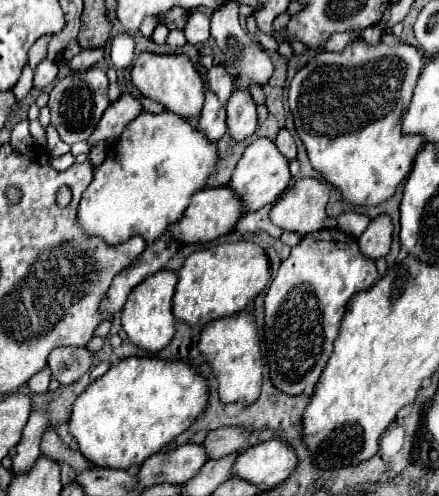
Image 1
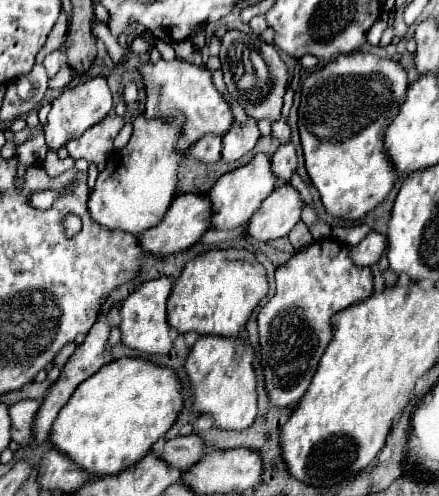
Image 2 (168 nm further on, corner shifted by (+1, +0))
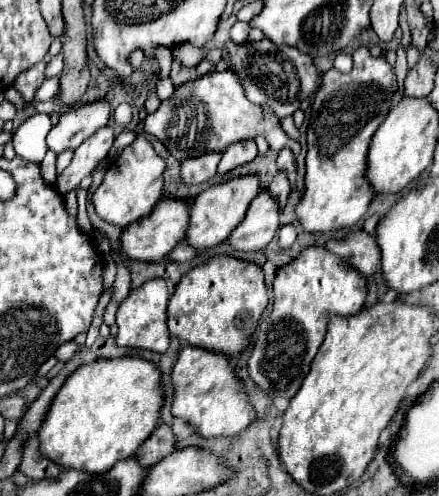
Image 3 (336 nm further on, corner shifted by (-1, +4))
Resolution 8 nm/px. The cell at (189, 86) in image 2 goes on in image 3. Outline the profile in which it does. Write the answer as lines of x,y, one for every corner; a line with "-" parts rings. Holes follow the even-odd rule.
226,69
222,73
212,71
200,79
188,81
182,87
178,87
174,91
174,95
166,101
160,103
158,111
148,115
144,121
144,131
154,135
156,139
160,139
168,151
184,161
188,157
200,157
208,151
224,151
228,145
236,143
236,141
246,141
246,139
256,139
258,135
262,135
270,149
292,149
294,153
295,163
300,153
300,144
297,141
292,141
282,125
280,119
272,113
272,109
268,107
258,107
252,101
246,99
244,91
242,91
242,83
240,79
236,79
236,73
232,69
-
216,85
224,85
222,91
216,91
-
236,91
240,93
238,103
232,105
232,99
236,101
-
232,107
236,107
236,115
232,113

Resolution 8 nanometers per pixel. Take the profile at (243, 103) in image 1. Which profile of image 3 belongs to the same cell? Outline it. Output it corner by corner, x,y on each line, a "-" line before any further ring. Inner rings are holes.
242,141
242,143
234,143
230,145
224,155
222,155
222,161
218,165
218,175
224,175
244,163
250,163
254,161
258,155
256,151
256,143
254,141

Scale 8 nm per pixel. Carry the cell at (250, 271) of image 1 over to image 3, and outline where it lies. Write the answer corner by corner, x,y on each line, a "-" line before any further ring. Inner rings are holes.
218,255
212,261
188,271
182,277
182,281
176,285
176,291
168,303
168,331
170,331
170,335
174,335
176,339
180,339
186,345
202,347
202,349
208,349
214,353
224,353
230,359
238,359
250,347
250,337
252,337
266,305
268,305
268,293
266,293
262,269
256,263

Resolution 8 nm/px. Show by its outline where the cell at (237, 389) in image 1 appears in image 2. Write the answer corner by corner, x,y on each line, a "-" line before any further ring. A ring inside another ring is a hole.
200,335
194,343
188,359
186,373
194,389
192,409
204,415
212,415
222,429
242,431
250,427
258,413
256,395
256,371
254,371
254,347
248,339
218,339
218,335

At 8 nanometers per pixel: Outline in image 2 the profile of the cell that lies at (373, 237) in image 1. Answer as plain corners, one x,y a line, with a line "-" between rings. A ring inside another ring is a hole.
370,231
370,233
360,241
360,245
352,247
350,257
352,257
352,261
354,261
356,265
370,267
370,265
378,263
378,259
380,259
384,247
386,247
384,235
376,233
376,231

